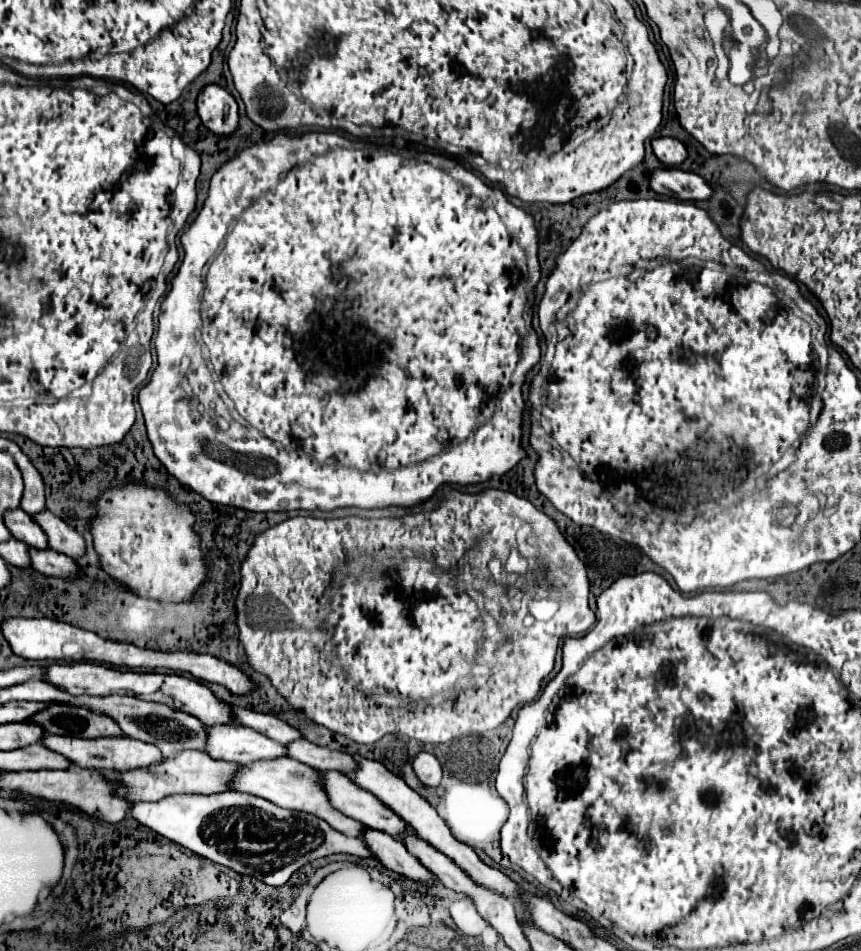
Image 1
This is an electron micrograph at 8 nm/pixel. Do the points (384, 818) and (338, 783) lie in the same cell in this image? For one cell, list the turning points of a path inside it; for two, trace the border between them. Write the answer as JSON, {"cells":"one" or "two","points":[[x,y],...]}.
{"cells":"one","points":[[381,821],[372,810]]}

